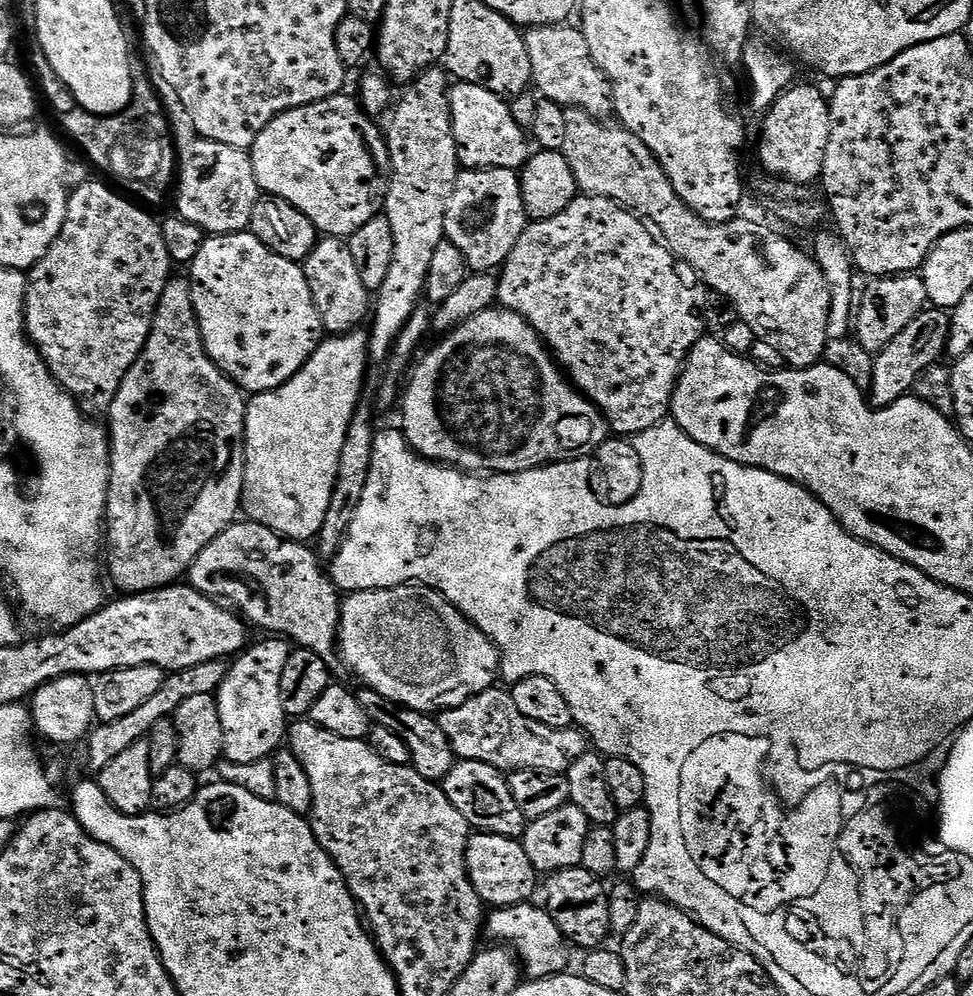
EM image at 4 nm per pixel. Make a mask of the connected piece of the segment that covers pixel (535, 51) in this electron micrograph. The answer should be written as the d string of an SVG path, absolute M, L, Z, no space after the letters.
M541 24L529 27L523 33L526 54L530 54L532 84L545 100L553 100L565 108L581 108L588 116L607 121L614 112L610 103L612 84L594 62L583 31L579 27L568 27L564 24Z

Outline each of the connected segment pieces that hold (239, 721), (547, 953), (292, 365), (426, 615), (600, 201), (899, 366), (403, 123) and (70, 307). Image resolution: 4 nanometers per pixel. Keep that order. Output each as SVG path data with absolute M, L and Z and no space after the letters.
M284 638L264 639L268 640L253 643L231 661L222 686L214 693L224 731L223 759L230 762L269 759L285 743L290 727L290 718L282 710L282 670L293 645Z
M536 902L527 904L515 904L509 908L492 908L486 916L486 932L493 936L493 941L507 946L515 952L521 965L522 972L528 980L545 980L551 976L558 976L569 971L568 968L568 948L570 941L558 930L558 922L548 913L547 907L536 905Z
M251 231L236 232L233 236L209 235L202 250L198 250L198 258L194 258L190 272L192 301L204 348L221 372L225 372L241 390L255 394L281 388L304 368L325 331L312 301L304 269L297 261L274 254L258 242Z
M422 584L375 588L343 597L338 656L382 698L429 714L457 708L497 683L500 651L441 592Z
M580 194L570 202L570 206L566 206L566 210L562 210L562 214L554 214L554 218L529 223L522 238L518 238L518 246L510 250L508 261L499 269L498 304L499 307L509 308L510 311L518 313L522 318L526 318L526 322L530 322L530 326L534 326L534 330L544 339L548 351L552 353L568 379L604 413L609 429L615 435L617 432L620 436L631 438L664 423L672 406L672 395L676 393L676 383L680 380L680 373L684 371L684 362L692 353L693 346L705 335L705 289L696 288L696 284L698 285L696 271L690 265L677 260L671 248L661 242L657 233L635 212L628 211L610 198Z
M925 307L924 311L914 318L914 322L910 322L910 326L906 326L906 330L902 330L902 334L898 334L898 338L894 338L894 342L890 342L890 346L875 353L873 360L876 361L872 364L872 396L870 392L870 403L873 408L885 408L901 400L903 396L909 395L913 391L916 380L924 375L927 368L941 363L950 338L951 321L952 317L945 309Z
M443 67L425 68L415 80L407 85L404 93L399 93L391 113L392 121L386 124L388 142L388 158L390 161L390 179L388 196L384 199L383 215L390 222L390 230L394 230L394 258L390 262L390 274L386 274L386 282L382 282L380 291L374 296L374 311L370 316L370 335L368 338L369 361L376 364L389 363L392 347L402 334L406 322L410 322L410 314L421 303L426 286L426 274L430 274L430 262L434 250L446 239L444 235L444 219L446 206L452 197L456 178L462 171L462 165L456 153L456 143L452 133L452 111L448 94L450 77Z
M92 180L89 184L80 184L77 188L73 187L71 189L62 230L50 246L48 253L30 269L30 275L27 277L28 292L24 296L24 322L29 340L40 351L40 356L46 362L52 377L59 382L61 388L65 388L75 398L81 412L88 418L103 417L111 408L114 398L130 370L130 366L134 366L134 362L146 346L146 338L152 329L156 307L162 298L165 286L168 285L168 281L173 275L172 271L174 271L170 254L166 254L166 242L162 242L161 221L159 219L155 220L150 213L143 212L138 205L131 204L131 202L136 202L129 199L127 195L121 194L115 187L112 188L107 188L106 185Z

